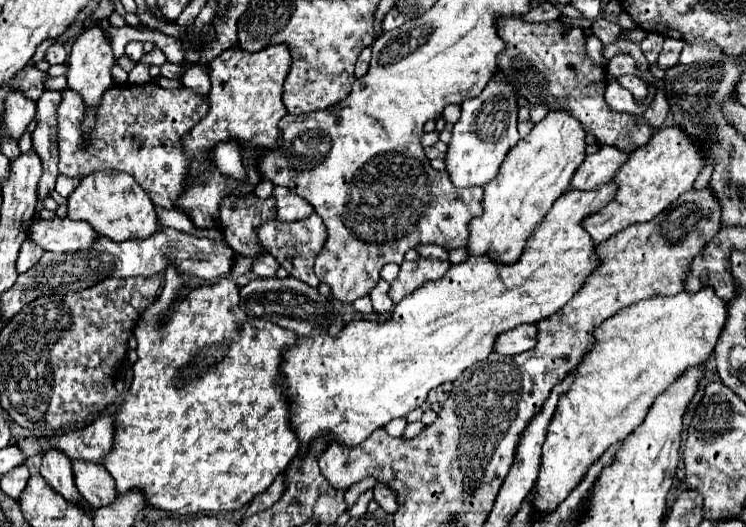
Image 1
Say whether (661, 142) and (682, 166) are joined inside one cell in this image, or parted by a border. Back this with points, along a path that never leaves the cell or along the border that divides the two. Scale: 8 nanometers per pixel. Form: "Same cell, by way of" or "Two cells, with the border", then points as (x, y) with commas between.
Same cell, by way of (666, 159)

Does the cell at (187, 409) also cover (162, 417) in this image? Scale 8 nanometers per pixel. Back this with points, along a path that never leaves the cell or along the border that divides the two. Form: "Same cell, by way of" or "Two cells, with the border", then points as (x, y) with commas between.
Same cell, by way of (170, 404)

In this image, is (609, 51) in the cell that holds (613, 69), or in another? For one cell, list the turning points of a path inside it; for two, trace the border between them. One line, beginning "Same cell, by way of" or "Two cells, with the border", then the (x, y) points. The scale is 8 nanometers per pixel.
Two cells, with the border (608, 61), (610, 61), (612, 57), (618, 54), (629, 55), (631, 56), (631, 58), (634, 58), (637, 70), (639, 70), (640, 73)

